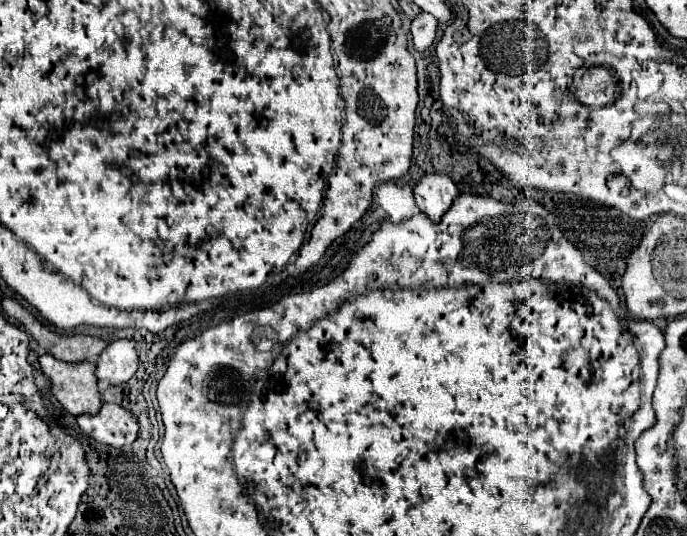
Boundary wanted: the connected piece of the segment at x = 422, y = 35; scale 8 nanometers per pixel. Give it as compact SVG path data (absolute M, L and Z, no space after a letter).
M420 13L416 19L412 19L412 41L416 51L424 53L430 49L436 37L438 21L430 13Z

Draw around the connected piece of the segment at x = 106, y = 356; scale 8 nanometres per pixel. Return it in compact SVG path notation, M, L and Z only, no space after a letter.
M134 339L112 341L98 357L96 377L108 385L126 383L138 369L138 353Z

